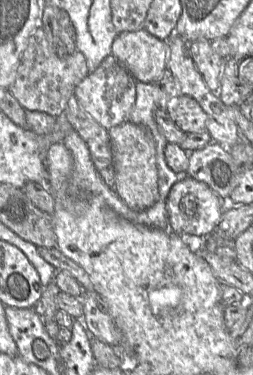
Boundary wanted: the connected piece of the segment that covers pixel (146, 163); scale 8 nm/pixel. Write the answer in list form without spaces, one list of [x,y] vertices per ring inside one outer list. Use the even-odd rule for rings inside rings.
[[[129,121],[111,128],[108,133],[115,169],[115,192],[131,210],[144,211],[159,195],[154,138],[145,126]]]

